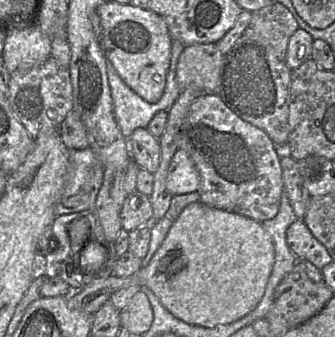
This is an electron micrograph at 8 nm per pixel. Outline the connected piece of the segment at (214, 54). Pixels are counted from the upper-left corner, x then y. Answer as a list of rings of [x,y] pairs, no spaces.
[[[216,43],[185,47],[176,66],[176,82],[181,90],[197,89],[213,93],[219,84],[221,53]]]

